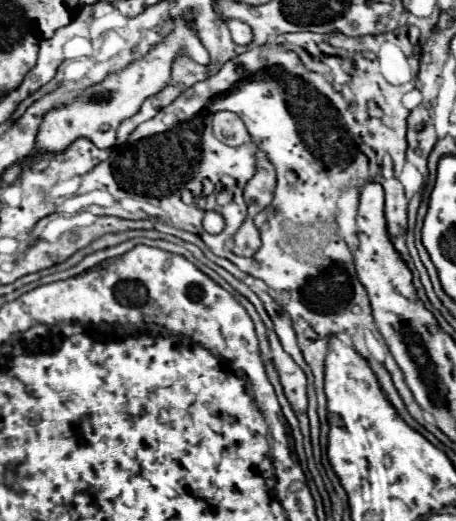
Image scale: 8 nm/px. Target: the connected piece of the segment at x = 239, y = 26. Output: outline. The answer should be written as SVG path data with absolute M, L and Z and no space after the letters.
M229 20L229 28L231 28L231 36L235 44L249 46L253 42L253 30L245 22L241 20Z

